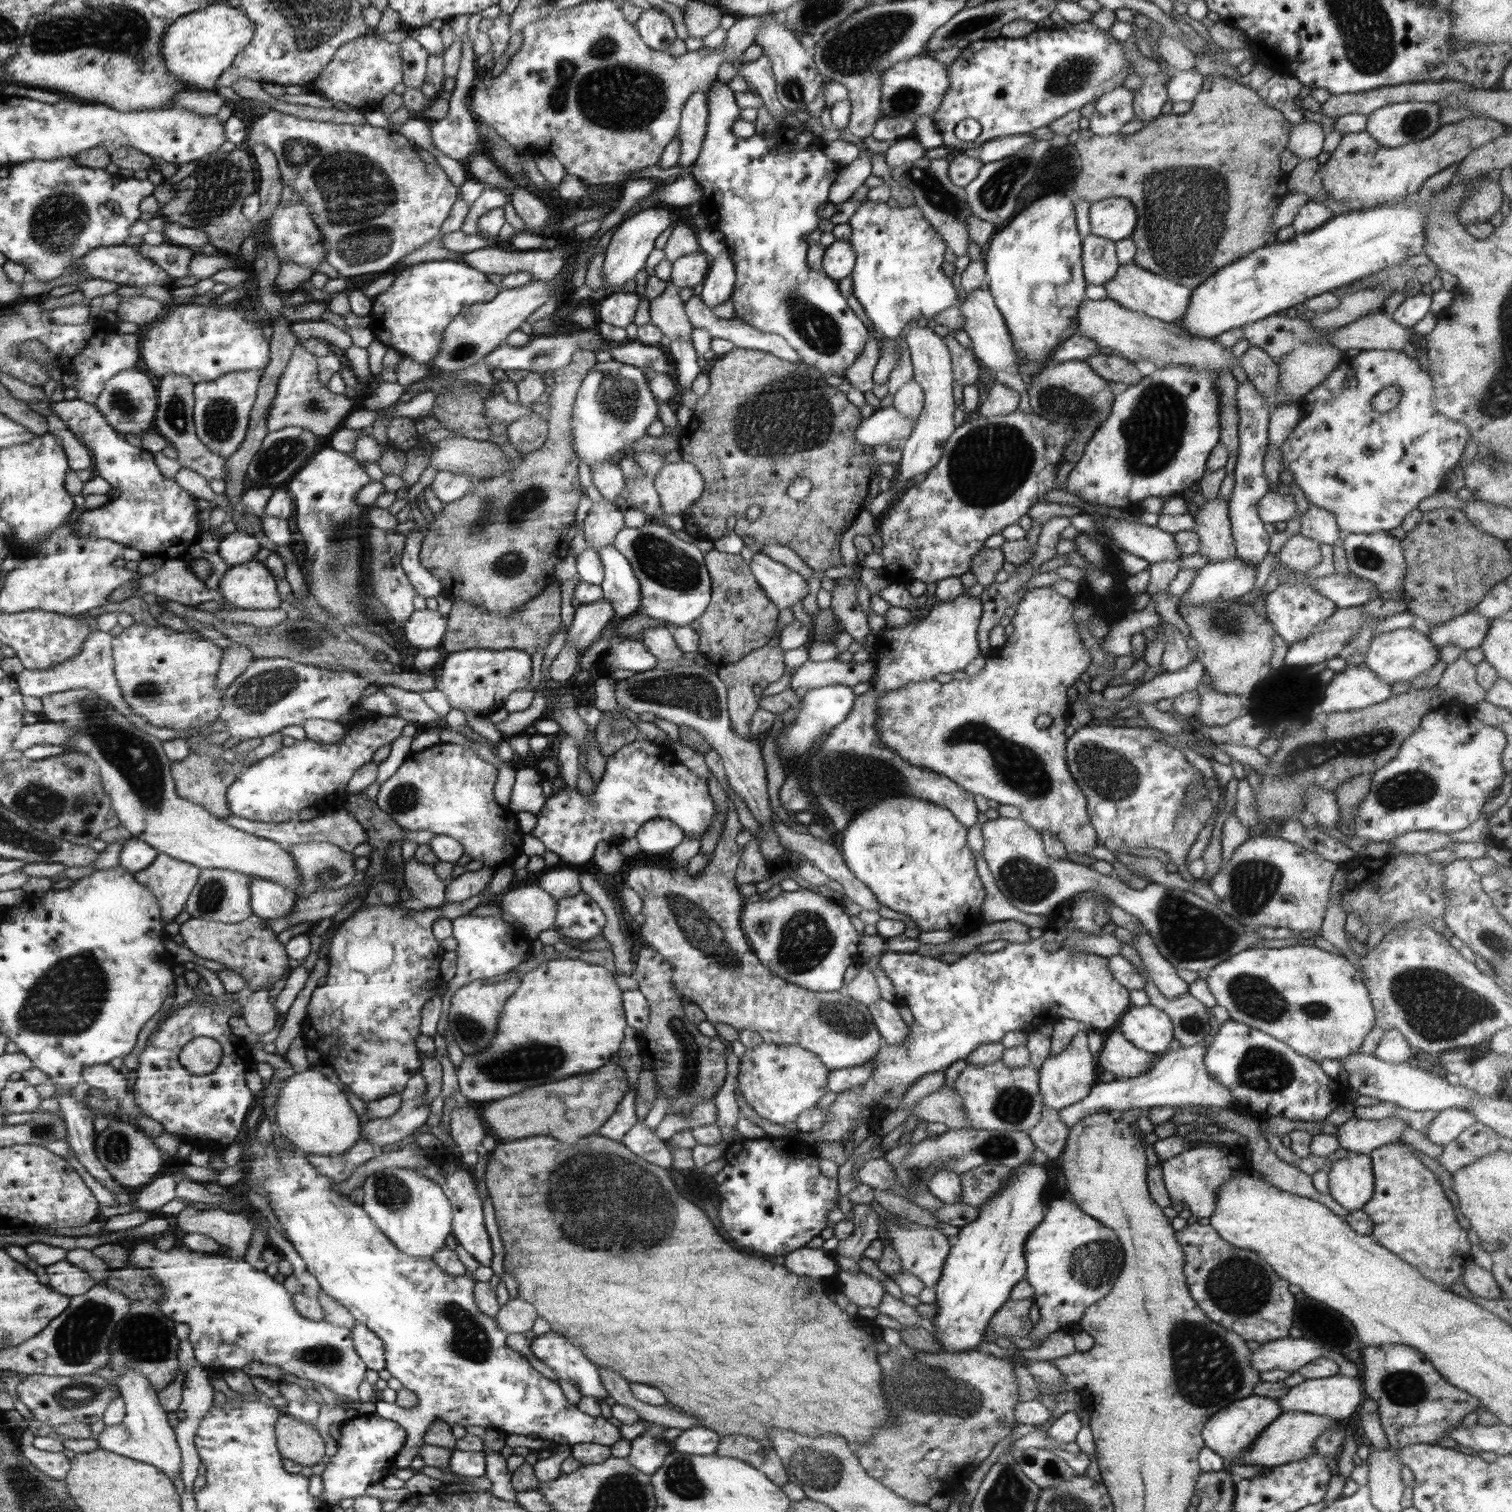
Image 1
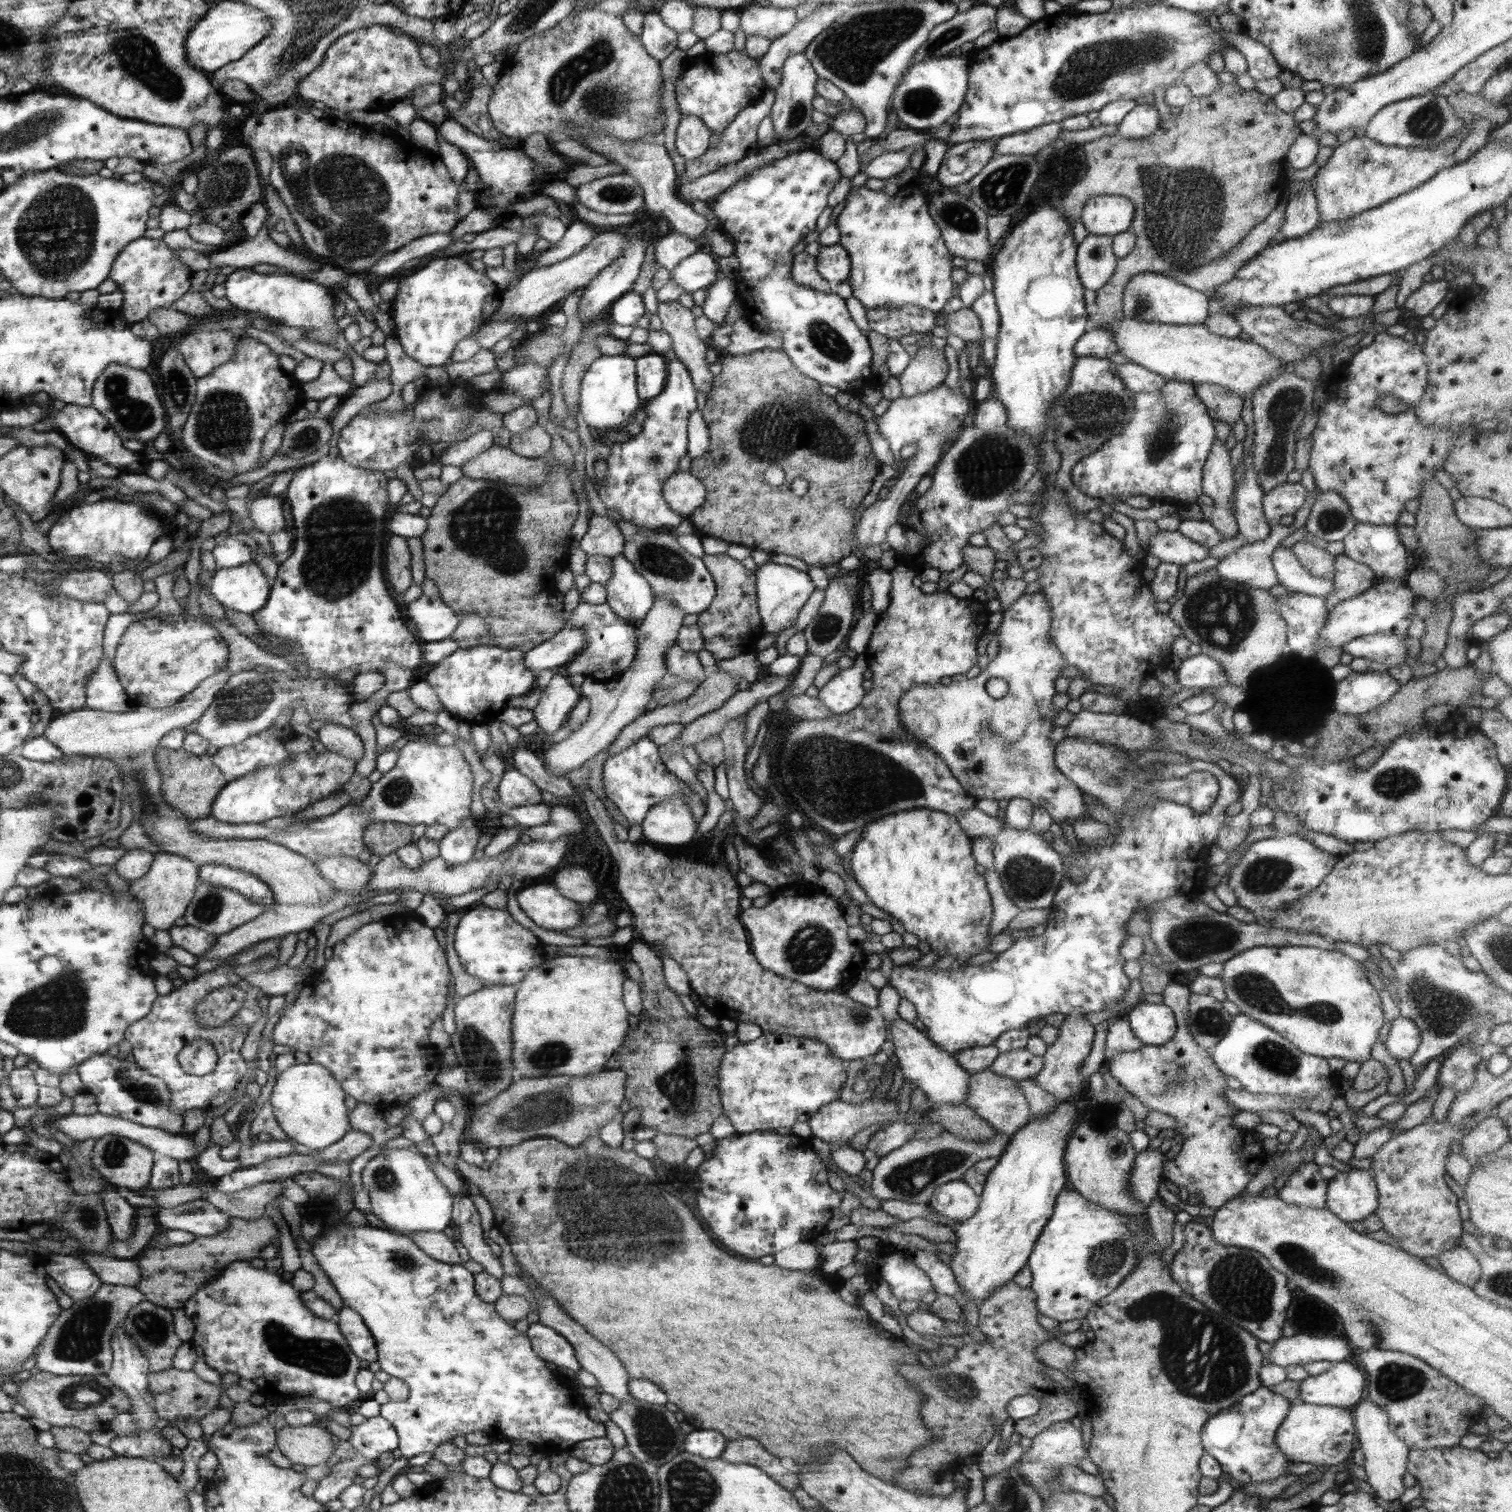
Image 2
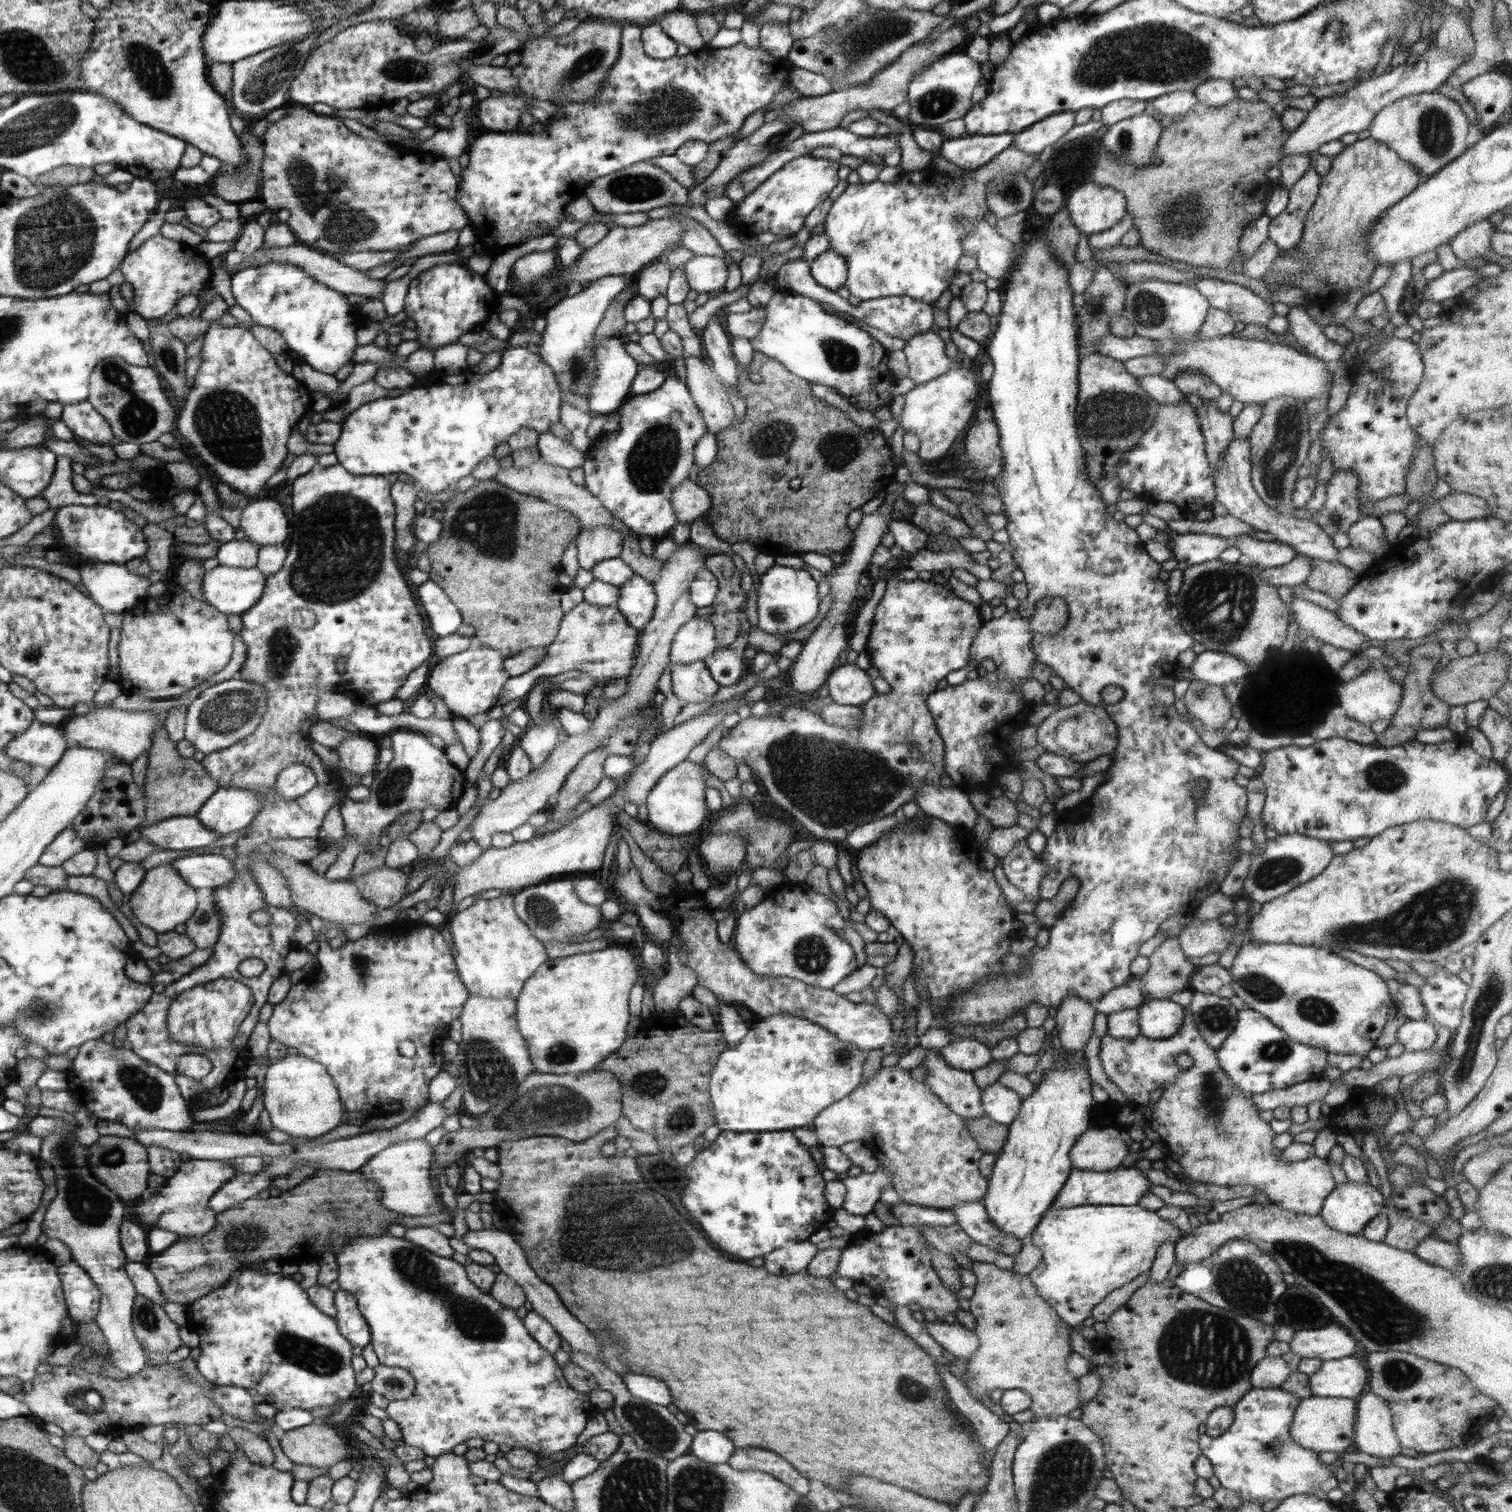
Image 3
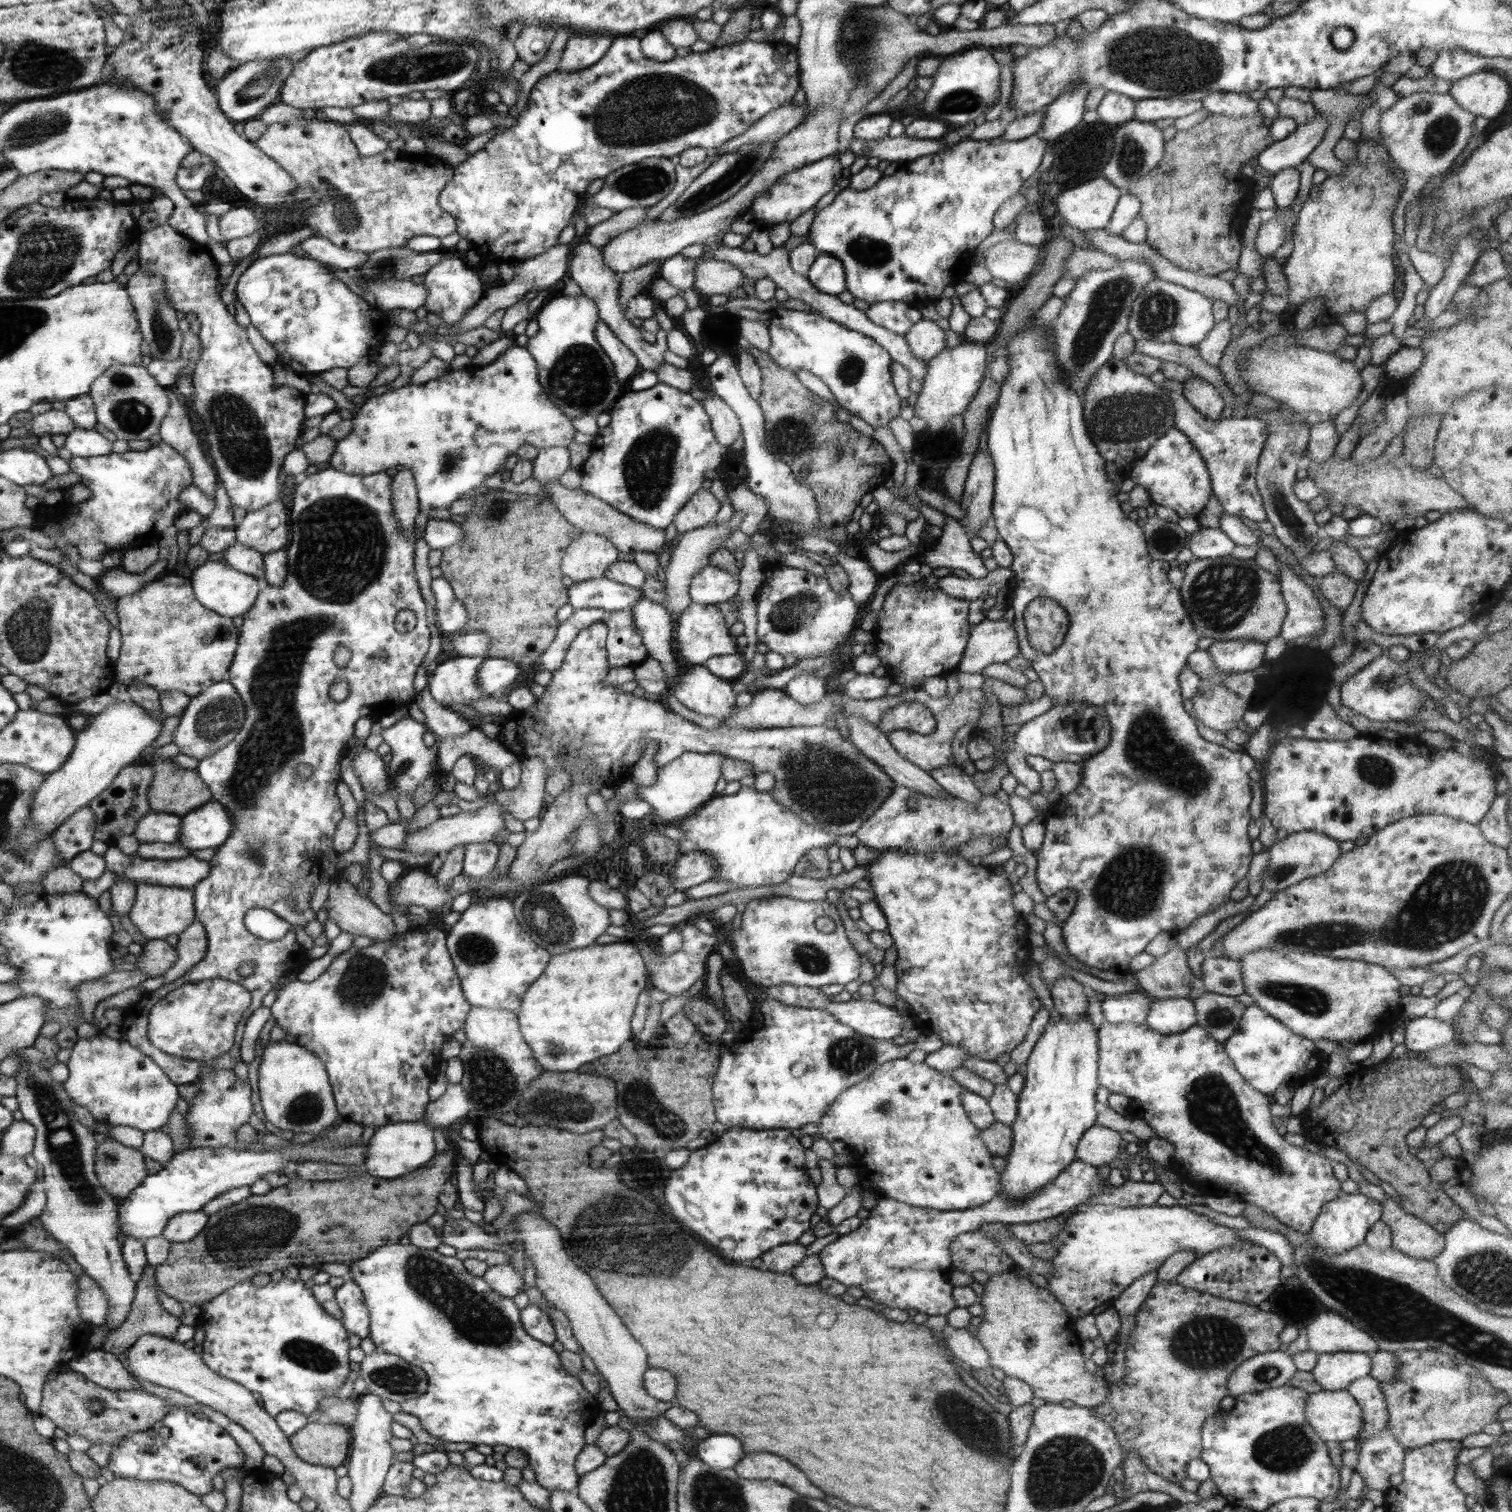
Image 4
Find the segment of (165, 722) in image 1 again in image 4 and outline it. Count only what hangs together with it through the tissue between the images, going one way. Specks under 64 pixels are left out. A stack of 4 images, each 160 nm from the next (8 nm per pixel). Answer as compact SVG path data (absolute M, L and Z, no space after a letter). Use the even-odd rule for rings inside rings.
M176 573L165 575L155 581L147 582L134 594L121 596L114 602L115 612L120 619L118 629L122 634L120 657L115 662L118 682L126 686L140 682L156 688L158 692L180 690L192 698L216 682L227 680L240 644L239 628L233 624L232 618L212 612L194 596L190 578Z

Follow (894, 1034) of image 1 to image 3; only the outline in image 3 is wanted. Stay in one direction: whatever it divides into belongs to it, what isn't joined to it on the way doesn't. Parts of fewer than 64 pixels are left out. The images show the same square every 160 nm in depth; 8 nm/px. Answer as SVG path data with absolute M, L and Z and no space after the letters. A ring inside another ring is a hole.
M926 1048L926 1059L920 1066L928 1069L924 1080L931 1091L942 1100L954 1114L964 1119L982 1117L981 1088L976 1086L970 1071L952 1068L943 1061L939 1049Z

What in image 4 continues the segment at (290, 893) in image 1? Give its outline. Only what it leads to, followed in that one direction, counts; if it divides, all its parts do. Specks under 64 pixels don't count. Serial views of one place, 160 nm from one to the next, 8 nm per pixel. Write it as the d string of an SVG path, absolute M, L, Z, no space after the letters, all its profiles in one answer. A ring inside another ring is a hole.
M114 845L108 847L103 857L107 870L115 874L116 881L127 878L127 880L131 880L136 885L157 884L158 886L174 886L192 889L200 880L208 876L211 871L211 866L208 861L202 861L192 854L182 860L152 860L142 858L138 856L138 853L126 855L118 845Z

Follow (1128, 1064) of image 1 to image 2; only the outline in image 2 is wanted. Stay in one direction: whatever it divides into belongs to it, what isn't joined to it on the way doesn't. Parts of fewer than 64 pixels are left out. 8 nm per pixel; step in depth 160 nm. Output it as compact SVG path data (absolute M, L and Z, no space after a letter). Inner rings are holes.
M1118 1016L1110 1021L1105 1046L1108 1059L1119 1052L1138 1050L1142 1045L1143 1042L1134 1034L1128 1019Z

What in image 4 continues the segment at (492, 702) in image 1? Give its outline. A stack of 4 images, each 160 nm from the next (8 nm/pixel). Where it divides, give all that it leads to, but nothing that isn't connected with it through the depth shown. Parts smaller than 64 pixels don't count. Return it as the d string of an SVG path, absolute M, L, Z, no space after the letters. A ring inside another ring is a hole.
M452 655L429 676L427 683L430 695L444 706L450 706L452 702L469 706L472 702L488 698L480 689L477 677L484 659Z

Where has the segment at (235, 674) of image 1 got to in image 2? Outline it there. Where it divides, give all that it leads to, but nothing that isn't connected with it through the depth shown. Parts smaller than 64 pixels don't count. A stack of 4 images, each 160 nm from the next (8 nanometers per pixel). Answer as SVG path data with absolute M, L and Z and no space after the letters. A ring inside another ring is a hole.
M228 668L209 676L205 682L198 684L193 692L186 694L183 700L172 706L154 708L148 705L135 705L126 712L106 712L88 708L78 709L69 713L63 713L54 718L48 724L43 734L52 741L66 756L90 756L110 759L110 757L134 757L142 755L146 751L155 751L161 738L171 730L185 729L196 722L202 713L216 700L218 692L221 692L233 672Z

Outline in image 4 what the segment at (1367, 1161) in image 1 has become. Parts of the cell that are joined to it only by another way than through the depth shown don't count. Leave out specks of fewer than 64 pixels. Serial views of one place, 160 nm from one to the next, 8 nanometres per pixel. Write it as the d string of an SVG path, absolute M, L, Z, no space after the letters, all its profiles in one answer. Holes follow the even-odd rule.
M1342 1191L1334 1200L1322 1207L1322 1212L1316 1217L1311 1231L1308 1233L1316 1247L1325 1252L1350 1251L1365 1242L1365 1237L1372 1225L1381 1220L1382 1205L1373 1198L1357 1192L1350 1194Z

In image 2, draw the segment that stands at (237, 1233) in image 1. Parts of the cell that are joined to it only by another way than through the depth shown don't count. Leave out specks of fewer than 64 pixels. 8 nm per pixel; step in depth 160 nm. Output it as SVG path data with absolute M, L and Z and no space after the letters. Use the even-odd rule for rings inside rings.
M196 1199L171 1209L157 1209L161 1229L182 1230L198 1236L216 1236L229 1225L229 1216L206 1199Z

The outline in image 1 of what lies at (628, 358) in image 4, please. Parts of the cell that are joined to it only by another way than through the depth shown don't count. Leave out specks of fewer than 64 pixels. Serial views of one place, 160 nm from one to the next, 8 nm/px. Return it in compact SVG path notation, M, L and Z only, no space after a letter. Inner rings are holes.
M611 359L607 362L597 362L593 370L586 375L581 388L577 392L577 398L573 404L572 420L574 449L578 456L584 460L588 466L599 462L615 462L620 456L626 456L632 450L632 445L641 436L648 435L647 428L658 418L658 405L649 387L648 376L644 369L637 365L624 364L622 361Z

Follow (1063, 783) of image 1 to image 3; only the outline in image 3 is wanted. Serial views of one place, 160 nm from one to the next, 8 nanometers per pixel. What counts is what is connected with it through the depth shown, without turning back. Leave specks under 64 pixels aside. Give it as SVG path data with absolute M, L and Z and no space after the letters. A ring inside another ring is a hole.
M1046 597L1043 602L1036 604L1033 615L1022 619L1018 611L1008 611L1002 618L994 618L984 622L974 638L974 646L1000 648L1000 660L996 662L998 671L988 674L988 678L977 678L962 682L959 686L948 686L944 690L936 690L926 698L926 706L934 717L935 725L944 743L944 773L955 782L955 786L968 791L978 788L984 792L999 787L997 780L1006 770L1014 770L1024 779L1030 777L1039 780L1045 788L1047 800L1051 804L1057 802L1068 791L1055 783L1056 776L1042 773L1037 760L1021 760L1020 754L1024 748L1013 747L1010 742L1011 734L1028 725L1028 717L1033 711L1034 702L1028 702L1022 695L1020 686L1033 678L1031 669L1036 661L1032 638L1034 634L1058 635L1068 622L1069 610L1062 597ZM990 746L997 747L1003 758L999 761L990 759Z

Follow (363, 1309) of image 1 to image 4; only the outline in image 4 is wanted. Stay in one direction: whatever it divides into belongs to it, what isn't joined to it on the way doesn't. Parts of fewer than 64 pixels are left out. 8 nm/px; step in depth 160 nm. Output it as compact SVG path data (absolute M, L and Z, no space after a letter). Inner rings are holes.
M389 1243L386 1247L378 1249L365 1258L359 1258L348 1266L352 1273L352 1281L356 1281L365 1293L366 1304L371 1312L372 1320L369 1337L374 1341L374 1344L378 1349L388 1354L395 1354L406 1362L420 1367L427 1376L427 1391L416 1398L402 1402L401 1411L419 1418L424 1429L444 1442L469 1442L474 1445L488 1444L492 1447L497 1444L505 1444L511 1449L517 1448L526 1454L530 1468L535 1472L535 1481L546 1490L566 1490L568 1492L577 1490L580 1476L576 1472L574 1464L578 1454L582 1452L582 1448L587 1445L584 1430L586 1430L588 1422L595 1418L596 1398L589 1389L581 1384L579 1378L568 1374L563 1364L560 1364L560 1358L556 1356L556 1352L548 1344L522 1330L520 1308L512 1302L510 1297L502 1296L502 1293L495 1291L483 1277L471 1273L463 1264L463 1260L458 1257L444 1256L436 1249L418 1248L412 1244L404 1246L400 1243Z

